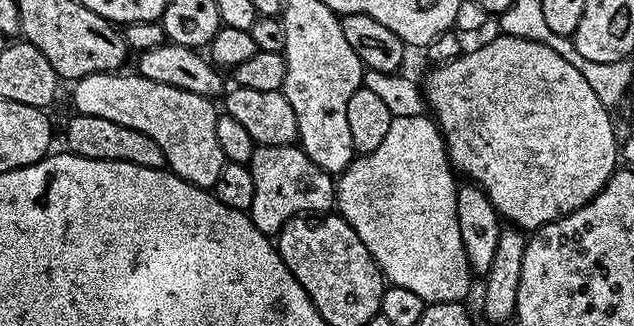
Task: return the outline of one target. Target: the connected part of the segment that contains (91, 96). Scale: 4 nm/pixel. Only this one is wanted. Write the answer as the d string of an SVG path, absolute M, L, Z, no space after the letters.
M122 71L98 72L74 81L75 89L71 92L74 111L81 116L109 118L117 126L149 134L161 146L170 171L198 188L214 189L225 162L221 146L217 146L216 105L203 96L189 94L189 90L177 90L177 86L161 86L161 82L149 82L149 78L138 74L123 75Z

